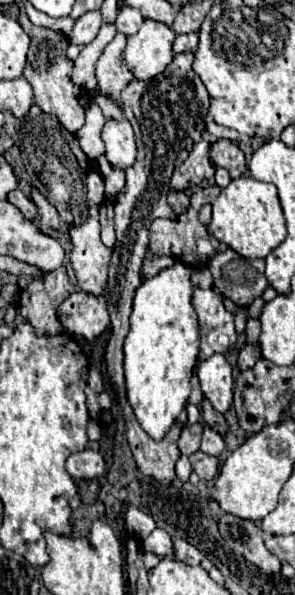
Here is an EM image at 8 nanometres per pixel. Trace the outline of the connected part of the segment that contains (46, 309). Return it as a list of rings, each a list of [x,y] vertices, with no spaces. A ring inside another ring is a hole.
[[[57,268],[45,274],[41,280],[31,280],[21,290],[17,308],[21,316],[33,324],[39,336],[47,332],[51,334],[63,332],[63,324],[57,316],[57,308],[73,292],[77,292],[77,286],[69,282],[65,268]]]

